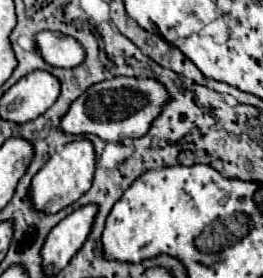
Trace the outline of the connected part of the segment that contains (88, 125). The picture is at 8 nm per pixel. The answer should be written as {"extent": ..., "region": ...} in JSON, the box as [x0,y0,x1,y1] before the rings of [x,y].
{"extent":[61,78,169,142],"region":[[[113,78],[113,80],[105,80],[99,84],[93,84],[91,88],[87,88],[69,108],[69,112],[61,118],[61,130],[65,134],[95,134],[105,142],[123,142],[127,138],[141,138],[149,132],[151,122],[159,116],[161,106],[167,102],[169,94],[163,88],[163,84],[159,84],[157,80],[151,78]]]}

